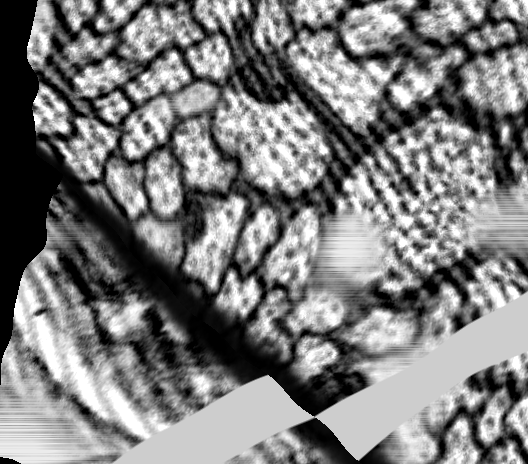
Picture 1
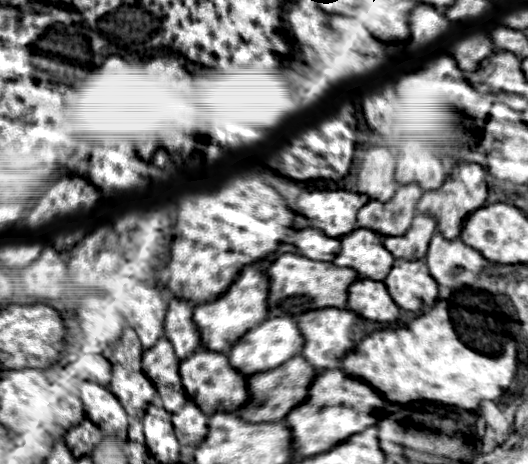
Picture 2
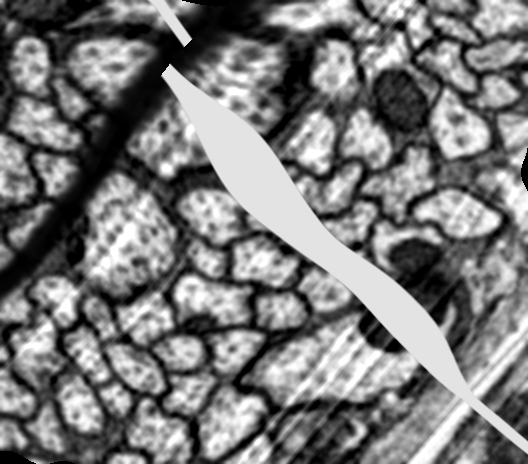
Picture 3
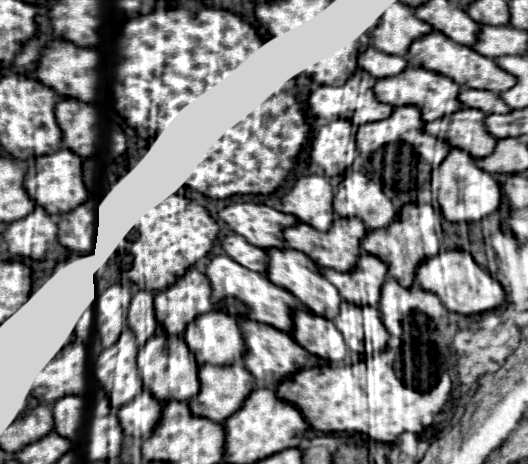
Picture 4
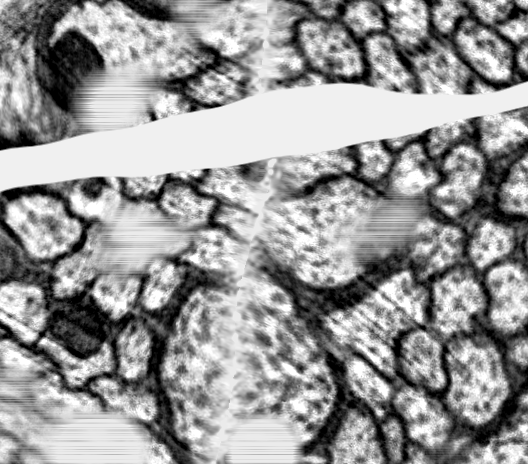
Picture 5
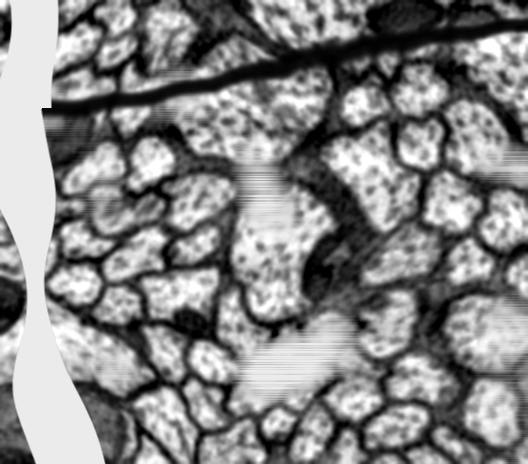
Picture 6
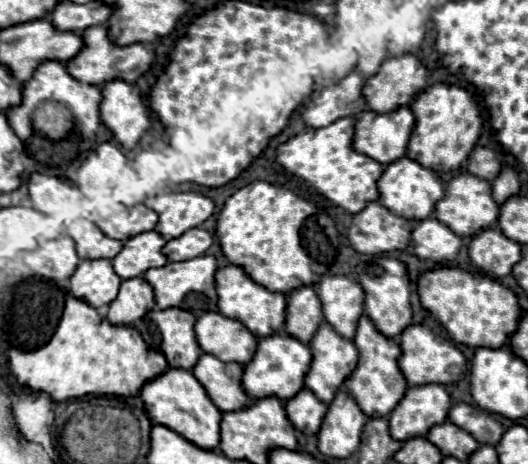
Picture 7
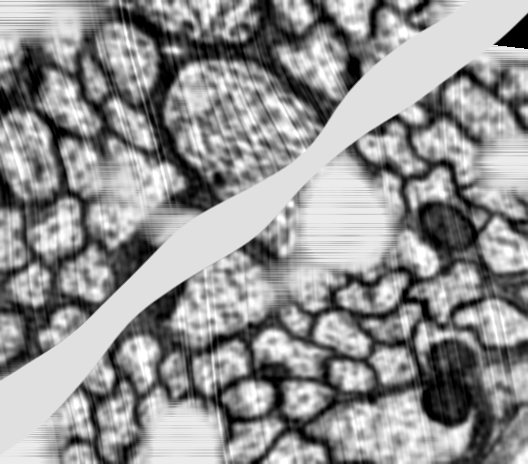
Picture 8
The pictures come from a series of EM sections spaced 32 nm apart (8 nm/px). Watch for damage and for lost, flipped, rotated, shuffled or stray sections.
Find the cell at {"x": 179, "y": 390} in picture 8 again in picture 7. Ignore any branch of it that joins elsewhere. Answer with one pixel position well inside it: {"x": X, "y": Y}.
{"x": 304, "y": 314}

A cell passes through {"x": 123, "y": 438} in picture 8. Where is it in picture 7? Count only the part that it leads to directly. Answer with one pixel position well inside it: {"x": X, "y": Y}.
{"x": 376, "y": 385}

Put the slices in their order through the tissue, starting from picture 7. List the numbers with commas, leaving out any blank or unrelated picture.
7, 1, 6, 2, 5, 4, 3, 8

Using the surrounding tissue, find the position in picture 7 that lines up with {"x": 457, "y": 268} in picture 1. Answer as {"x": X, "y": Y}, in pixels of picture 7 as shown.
{"x": 170, "y": 48}

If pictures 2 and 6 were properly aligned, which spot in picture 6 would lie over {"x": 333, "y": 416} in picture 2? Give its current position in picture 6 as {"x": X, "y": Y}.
{"x": 173, "y": 431}

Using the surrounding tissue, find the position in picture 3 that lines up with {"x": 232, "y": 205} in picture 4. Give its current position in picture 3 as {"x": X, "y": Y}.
{"x": 186, "y": 192}

